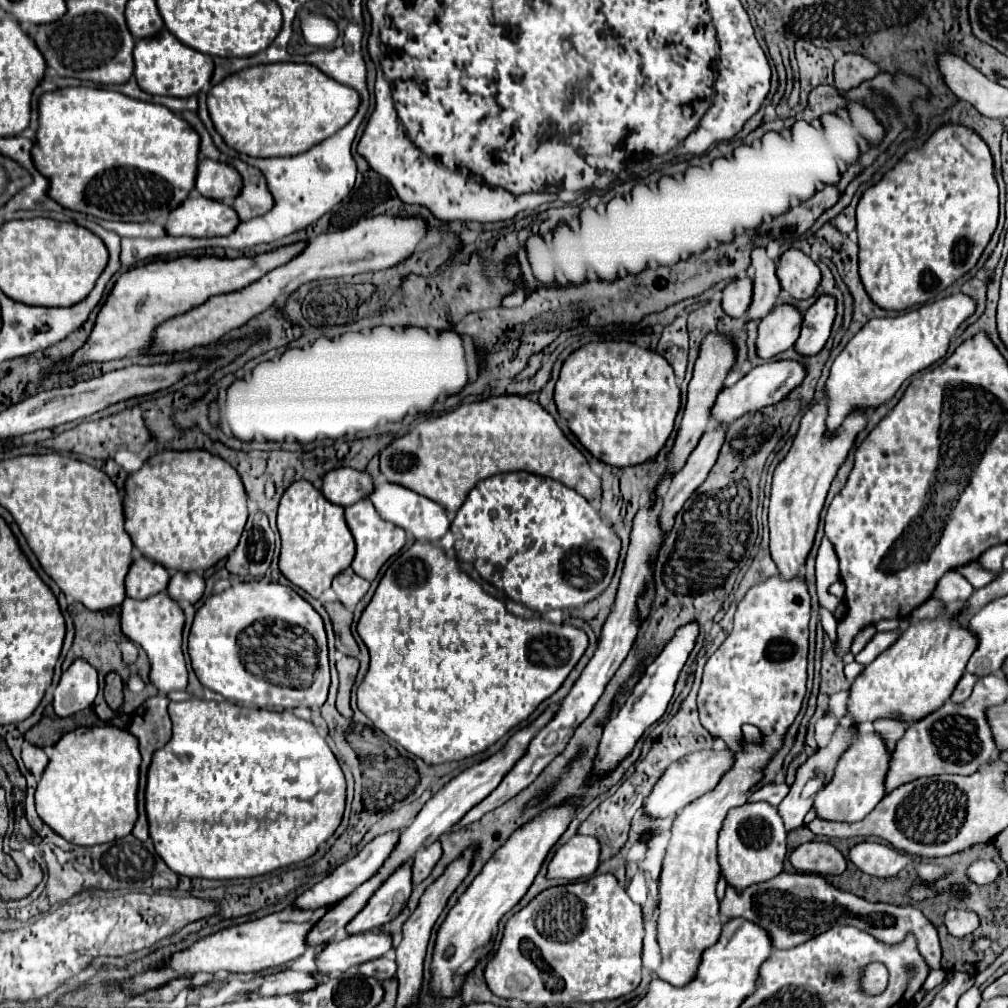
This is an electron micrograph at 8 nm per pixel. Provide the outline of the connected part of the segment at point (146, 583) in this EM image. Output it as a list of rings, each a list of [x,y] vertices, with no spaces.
[[[140,557],[132,561],[126,575],[126,595],[132,599],[146,599],[154,593],[162,593],[166,591],[168,579],[170,575],[160,563]]]

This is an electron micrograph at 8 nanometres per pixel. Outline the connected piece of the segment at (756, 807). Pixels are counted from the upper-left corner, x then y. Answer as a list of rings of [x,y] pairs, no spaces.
[[[746,803],[730,811],[718,837],[718,863],[720,875],[726,885],[742,893],[746,887],[768,881],[782,871],[786,857],[786,831],[782,831],[782,819],[776,807],[764,803]]]

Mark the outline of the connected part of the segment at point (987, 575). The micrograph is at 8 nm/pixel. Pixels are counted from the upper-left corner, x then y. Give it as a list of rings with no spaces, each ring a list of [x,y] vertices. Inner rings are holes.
[[[972,563],[968,567],[962,567],[962,569],[958,569],[958,573],[962,573],[972,583],[974,589],[980,589],[982,585],[988,585],[992,579],[996,579],[994,573],[982,569],[978,563]]]

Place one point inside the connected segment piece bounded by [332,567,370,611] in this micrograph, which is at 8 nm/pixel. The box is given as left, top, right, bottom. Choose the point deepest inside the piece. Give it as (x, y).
(349, 587)

